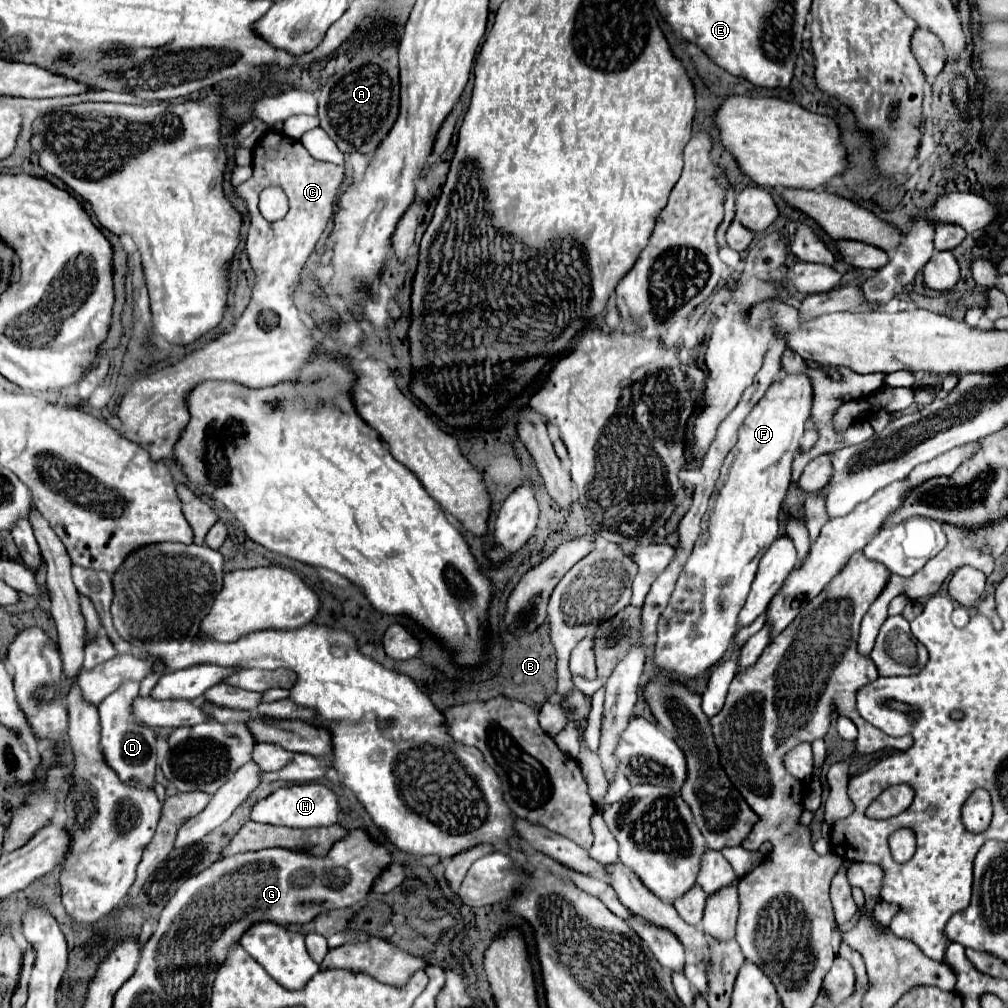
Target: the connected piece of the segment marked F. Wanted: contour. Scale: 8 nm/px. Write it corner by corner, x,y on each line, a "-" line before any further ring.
805,373
783,375
777,383
773,383
767,389
767,393
751,409
751,413
747,415
745,423
739,429
737,443
729,451
721,467
719,481
709,499
707,513
703,515
701,535
695,543
693,555
689,557
677,581
677,587
671,595
671,601
659,619
655,663
675,673
675,677
697,677
705,669
715,665
727,651
737,631
737,615
745,605
749,587
757,573
757,565
763,553
777,537
779,509
791,485
791,463
799,449
799,439
803,437
805,423
811,417
811,403
813,403
813,387
809,375

